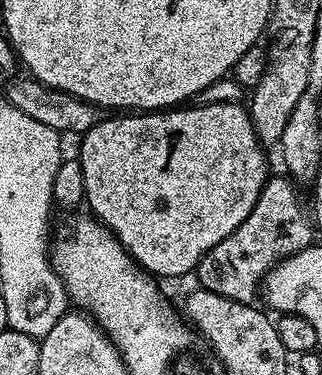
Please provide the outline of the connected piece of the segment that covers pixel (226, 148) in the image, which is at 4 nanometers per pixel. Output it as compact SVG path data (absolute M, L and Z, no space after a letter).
M233 102L213 103L212 105L192 104L190 107L172 107L166 111L151 111L146 115L111 115L106 119L100 119L87 133L82 134L80 143L79 163L81 175L84 176L85 205L91 209L96 221L102 223L119 242L127 248L127 254L134 258L135 264L147 270L156 278L183 277L187 272L194 270L203 258L225 235L237 231L241 223L253 211L257 199L263 190L263 184L267 182L269 170L267 170L267 157L264 146L255 134L255 128L251 122L250 112L242 104Z

